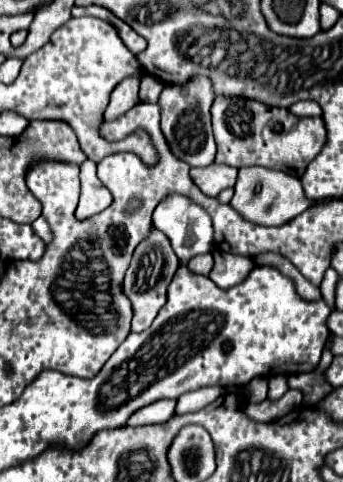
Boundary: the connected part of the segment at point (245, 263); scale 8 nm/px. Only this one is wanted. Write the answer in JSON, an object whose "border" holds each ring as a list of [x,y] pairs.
{"border":[[[213,251],[215,265],[209,273],[209,279],[215,281],[217,287],[227,289],[233,285],[239,285],[255,267],[251,257],[243,255],[233,255],[233,253],[223,253],[223,251]]]}

